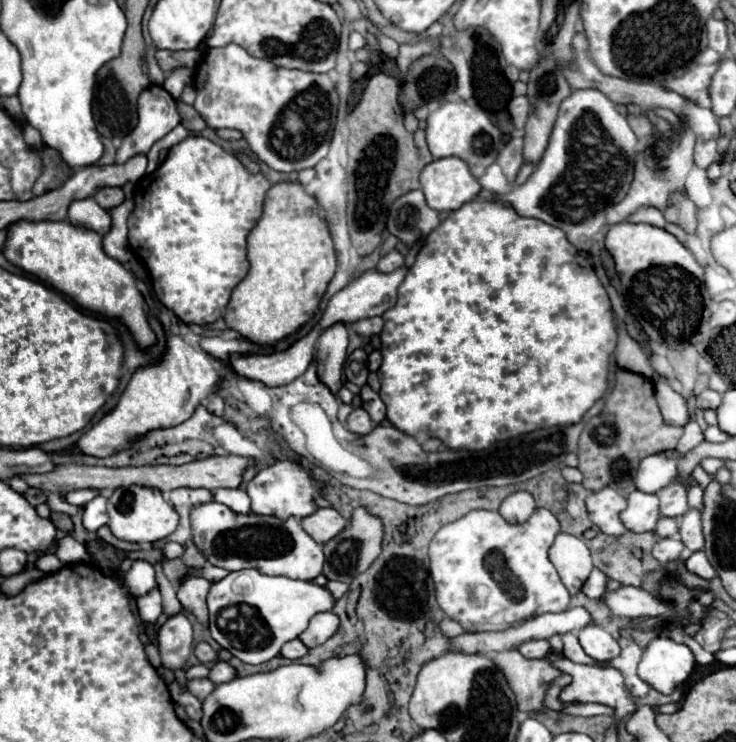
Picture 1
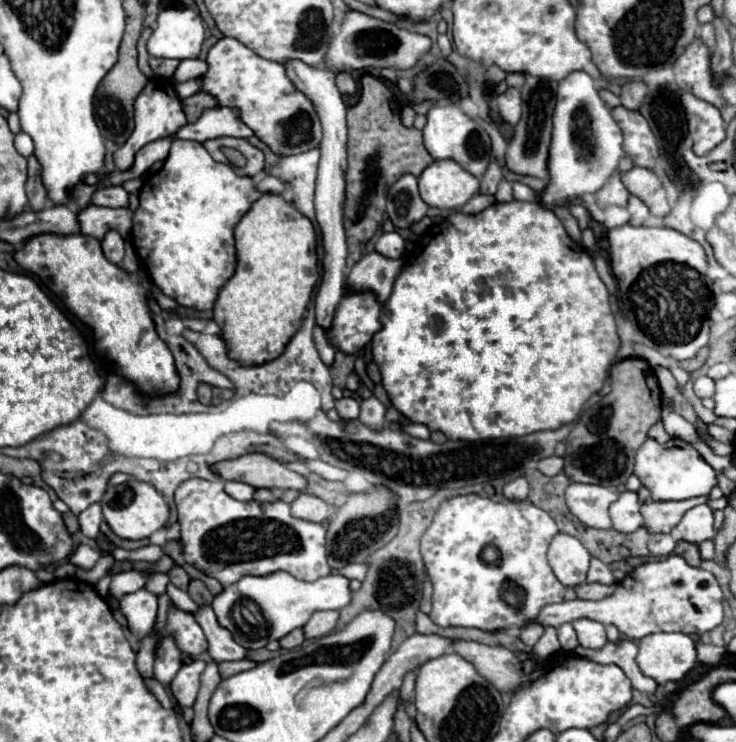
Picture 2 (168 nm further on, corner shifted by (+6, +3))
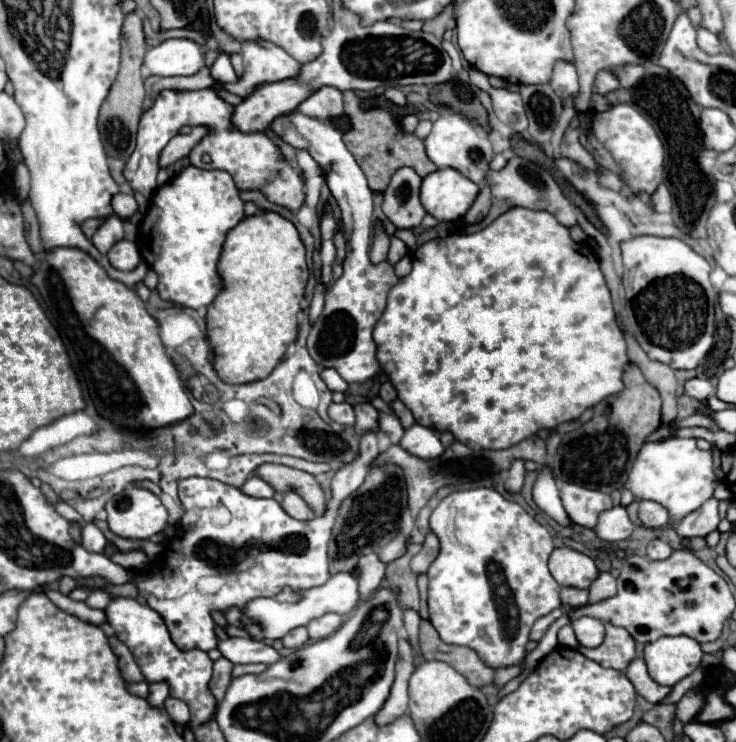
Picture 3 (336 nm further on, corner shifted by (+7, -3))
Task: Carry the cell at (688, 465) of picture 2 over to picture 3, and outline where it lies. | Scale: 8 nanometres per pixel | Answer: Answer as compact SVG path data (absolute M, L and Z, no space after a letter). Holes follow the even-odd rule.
M667 438L661 442L645 442L633 462L633 468L629 472L629 478L625 482L625 488L633 492L633 496L637 500L653 500L659 502L661 506L667 508L669 512L669 520L671 522L679 522L683 520L689 512L697 510L707 498L713 496L713 490L717 486L717 478L713 474L713 460L711 460L711 452L699 450L697 448L697 438Z

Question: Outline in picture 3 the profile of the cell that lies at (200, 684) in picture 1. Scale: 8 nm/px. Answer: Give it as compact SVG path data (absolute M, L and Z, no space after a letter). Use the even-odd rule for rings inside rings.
M167 698L165 700L165 710L171 718L173 724L179 724L179 726L185 726L189 722L189 708L183 700L177 700L177 698Z

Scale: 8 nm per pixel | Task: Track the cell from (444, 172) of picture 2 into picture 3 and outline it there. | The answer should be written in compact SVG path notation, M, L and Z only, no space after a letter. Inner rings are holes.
M443 168L423 178L421 204L439 222L455 222L465 216L477 194L475 182L455 168Z

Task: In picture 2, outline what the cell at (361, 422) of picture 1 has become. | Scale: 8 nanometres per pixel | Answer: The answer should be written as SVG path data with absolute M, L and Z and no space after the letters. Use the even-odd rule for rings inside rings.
M342 398L336 402L336 412L342 420L356 420L360 414L360 404L354 398Z

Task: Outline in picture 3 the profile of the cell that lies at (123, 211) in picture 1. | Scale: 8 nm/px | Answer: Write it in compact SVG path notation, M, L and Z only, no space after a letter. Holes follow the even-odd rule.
M121 240L117 242L109 254L107 254L111 266L115 266L117 270L123 270L123 272L131 272L135 270L139 264L141 264L141 254L139 254L139 248L135 242L129 242L129 240Z

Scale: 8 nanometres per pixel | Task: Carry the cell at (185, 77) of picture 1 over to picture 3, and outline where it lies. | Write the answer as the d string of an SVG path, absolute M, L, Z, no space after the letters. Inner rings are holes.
M219 54L219 58L211 66L211 72L213 72L213 78L221 80L221 82L237 82L239 80L239 76L237 76L235 68L231 66L231 60L227 58L227 54Z

